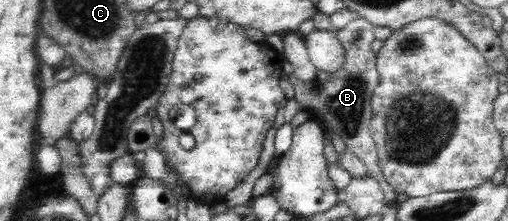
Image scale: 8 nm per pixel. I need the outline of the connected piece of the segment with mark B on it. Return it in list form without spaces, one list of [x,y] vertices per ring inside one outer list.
[[[357,16],[335,31],[344,54],[342,64],[332,72],[327,72],[327,79],[317,86],[317,95],[309,95],[309,107],[315,109],[320,121],[328,132],[335,132],[345,142],[345,145],[355,156],[365,164],[367,175],[373,177],[387,195],[385,205],[399,204],[396,201],[396,192],[388,185],[384,174],[379,167],[379,154],[376,143],[368,130],[372,118],[372,93],[379,85],[379,72],[376,66],[376,53],[371,50],[371,43],[375,39],[375,26],[364,17]]]

